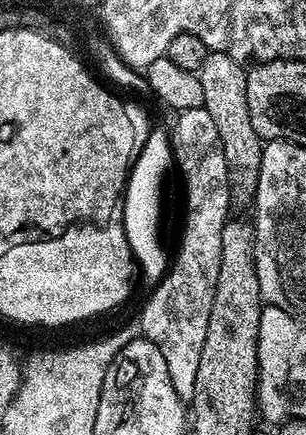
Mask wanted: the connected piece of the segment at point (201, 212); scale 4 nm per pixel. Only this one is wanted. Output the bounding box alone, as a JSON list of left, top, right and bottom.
[139,108,233,403]

